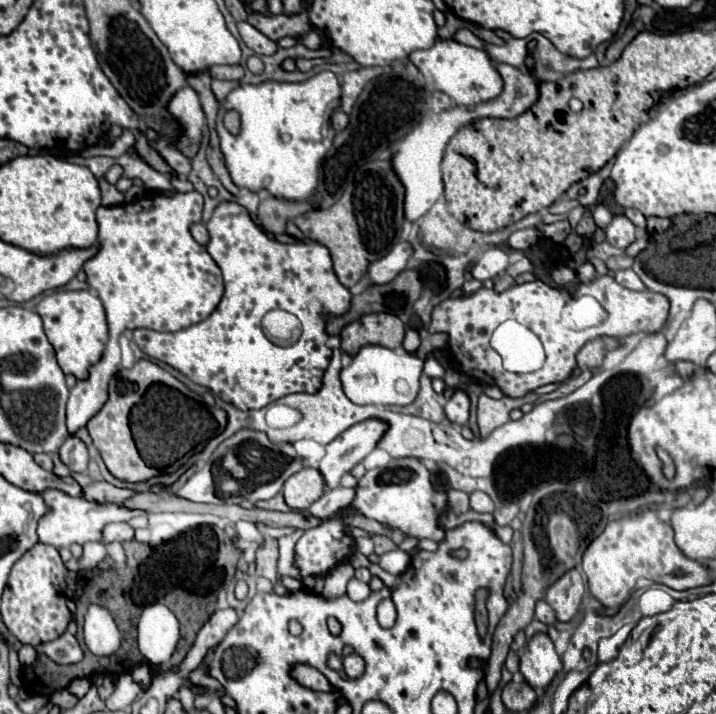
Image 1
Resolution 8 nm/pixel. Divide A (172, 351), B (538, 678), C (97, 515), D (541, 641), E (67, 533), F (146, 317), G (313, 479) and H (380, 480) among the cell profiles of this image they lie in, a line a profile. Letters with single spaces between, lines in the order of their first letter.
A
B D
C E
F
G
H

